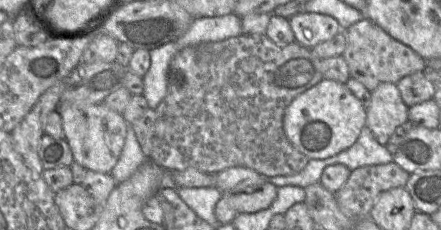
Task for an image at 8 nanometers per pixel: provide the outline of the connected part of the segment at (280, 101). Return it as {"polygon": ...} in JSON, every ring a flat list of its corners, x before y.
{"polygon":[[241,34,223,41,206,42,180,50,171,60,167,77,167,92,155,109,155,132,149,159,166,171,184,171,196,169,209,174,217,174,231,167,247,167,267,177,290,176,300,173,310,160,298,151,287,138,283,119,285,110,295,97,319,83,324,76,320,70,322,59,316,57,310,48,294,41,287,45,277,45,266,34]]}

